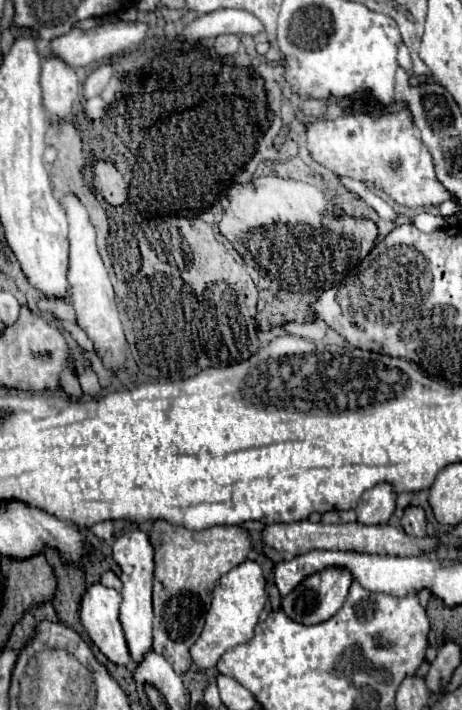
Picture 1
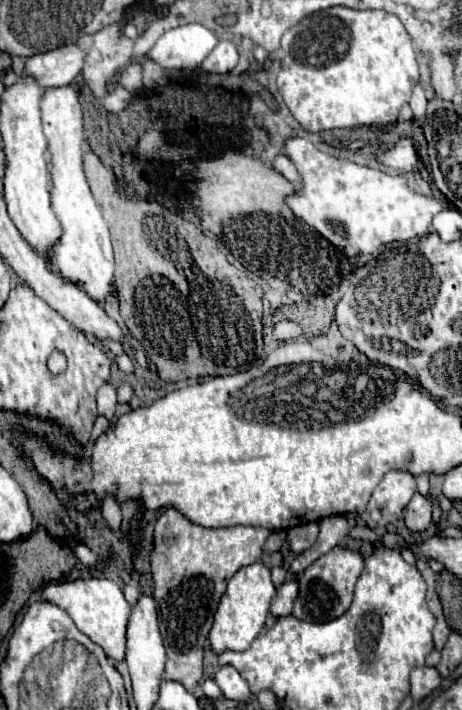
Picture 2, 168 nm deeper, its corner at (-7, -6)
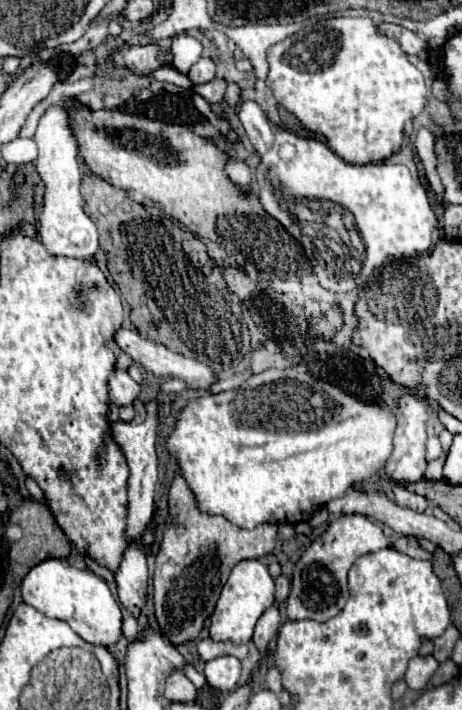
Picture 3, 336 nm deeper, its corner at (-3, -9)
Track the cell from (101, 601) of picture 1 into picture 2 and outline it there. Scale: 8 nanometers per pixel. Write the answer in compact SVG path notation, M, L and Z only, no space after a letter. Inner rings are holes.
M87 578L75 582L51 582L41 590L43 598L63 608L75 626L87 634L95 644L99 644L109 658L115 662L125 660L125 628L131 614L129 602L123 598L121 588L109 578Z

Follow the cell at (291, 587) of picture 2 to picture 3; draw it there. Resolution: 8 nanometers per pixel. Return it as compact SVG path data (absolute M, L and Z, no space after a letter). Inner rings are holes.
M273 605L271 609L267 609L257 627L255 627L255 633L253 633L253 643L259 651L265 651L277 637L279 633L279 627L281 627L281 615L279 615L279 607Z

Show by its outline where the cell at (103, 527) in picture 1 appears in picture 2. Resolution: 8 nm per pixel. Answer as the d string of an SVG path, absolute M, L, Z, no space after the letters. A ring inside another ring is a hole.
M107 498L107 500L105 500L105 504L103 504L103 508L101 508L101 514L103 514L105 524L107 524L111 530L119 530L119 528L121 528L123 516L121 516L121 510L119 510L119 506L115 504L113 498Z

